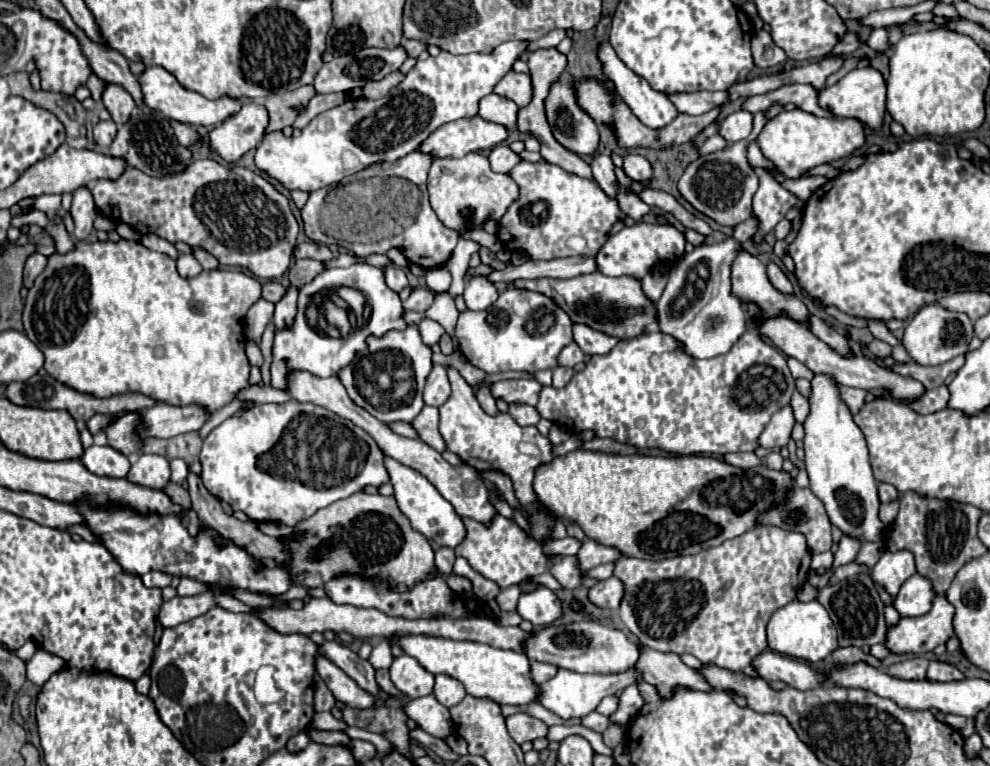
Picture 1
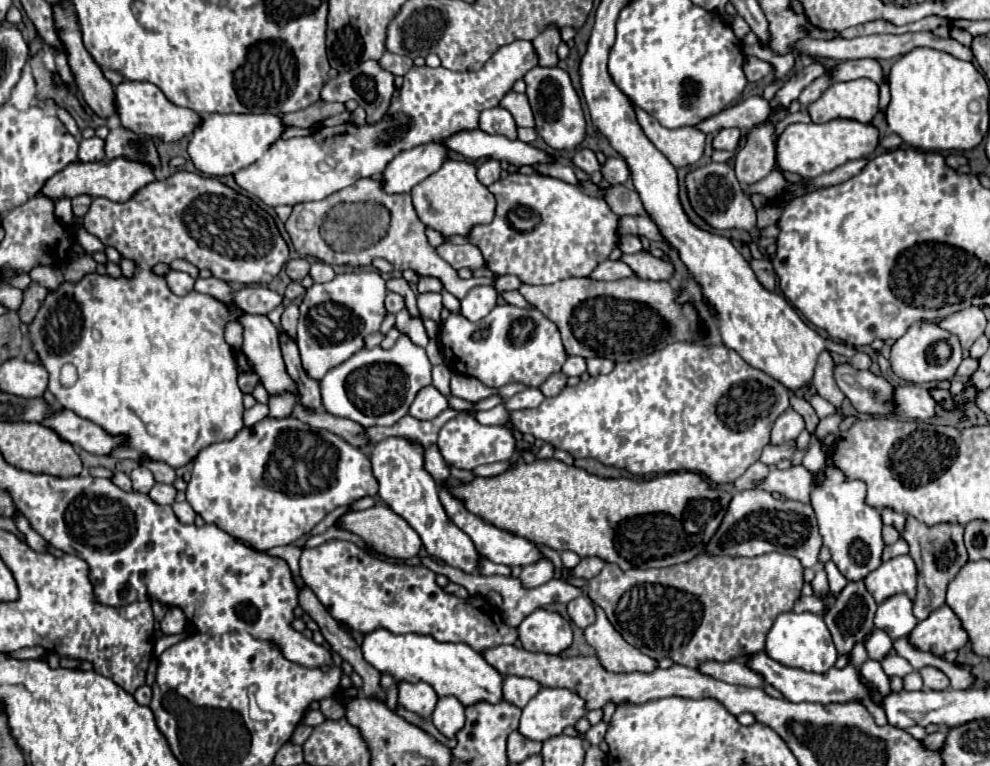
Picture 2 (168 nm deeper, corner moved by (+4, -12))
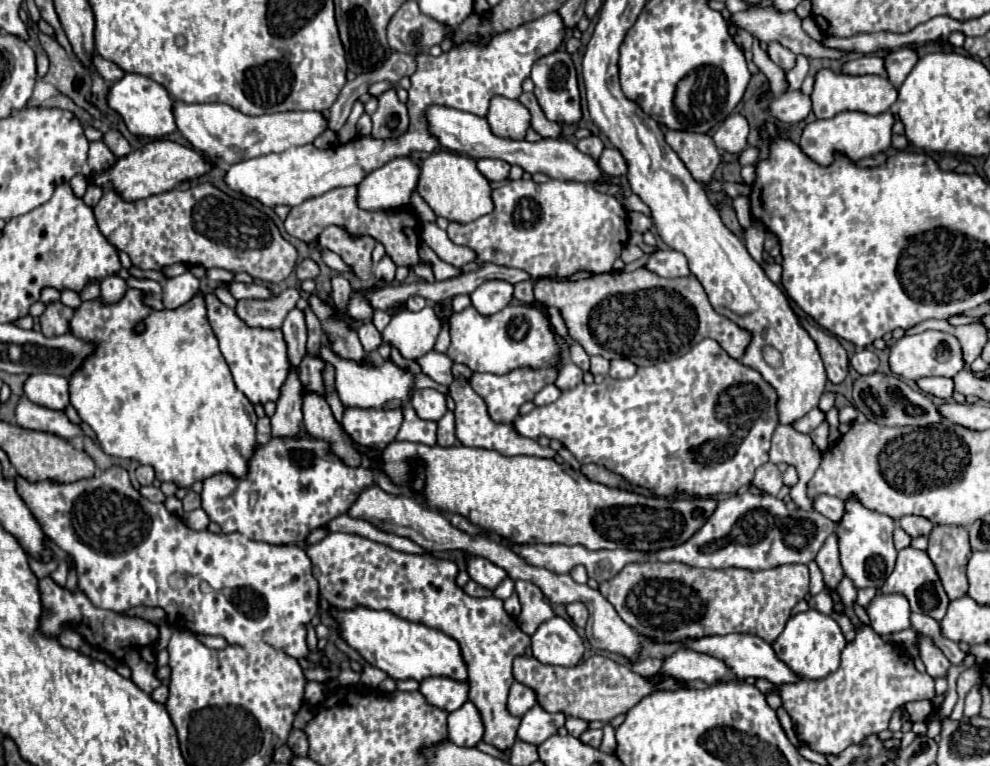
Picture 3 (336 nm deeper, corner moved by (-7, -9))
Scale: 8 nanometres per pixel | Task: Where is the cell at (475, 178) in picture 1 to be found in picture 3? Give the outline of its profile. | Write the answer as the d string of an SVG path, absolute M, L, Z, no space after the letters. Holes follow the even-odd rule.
M448 150L430 154L422 162L422 174L418 182L418 194L434 210L436 216L446 218L448 222L468 224L480 216L486 216L494 210L490 182L478 172L476 160L464 154L454 154Z

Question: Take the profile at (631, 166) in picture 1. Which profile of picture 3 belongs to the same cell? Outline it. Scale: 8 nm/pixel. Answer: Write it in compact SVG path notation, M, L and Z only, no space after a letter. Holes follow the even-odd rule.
M606 148L598 160L598 166L608 174L608 176L614 176L614 178L620 178L620 176L626 176L628 174L628 164L624 160L624 156L620 154L620 150L616 148Z

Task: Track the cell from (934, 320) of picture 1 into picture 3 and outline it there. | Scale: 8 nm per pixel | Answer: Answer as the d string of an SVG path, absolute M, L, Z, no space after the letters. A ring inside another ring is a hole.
M926 330L922 334L904 336L896 342L896 346L890 352L890 368L896 376L920 380L924 376L956 376L960 370L966 370L966 362L962 358L962 348L956 336L938 332L938 330Z

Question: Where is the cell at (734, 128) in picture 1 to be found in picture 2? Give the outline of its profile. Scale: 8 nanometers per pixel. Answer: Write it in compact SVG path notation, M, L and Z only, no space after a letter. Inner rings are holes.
M721 129L715 139L713 139L713 149L735 149L737 143L739 143L739 137L741 137L741 131L739 129Z

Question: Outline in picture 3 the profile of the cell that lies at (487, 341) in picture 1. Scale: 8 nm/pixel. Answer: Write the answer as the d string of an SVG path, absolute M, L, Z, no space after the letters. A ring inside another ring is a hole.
M510 304L492 316L482 316L474 310L474 306L470 306L464 312L452 314L450 334L452 344L448 348L448 356L452 358L452 362L466 364L472 372L504 376L516 368L562 368L566 360L566 352L556 342L546 314L528 304Z

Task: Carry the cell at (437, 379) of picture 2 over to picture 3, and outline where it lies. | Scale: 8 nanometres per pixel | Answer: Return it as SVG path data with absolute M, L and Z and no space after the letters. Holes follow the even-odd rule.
M454 380L448 386L448 394L456 402L456 410L454 410L454 416L456 416L456 438L460 440L460 444L464 444L464 446L478 446L478 448L486 448L486 450L496 450L496 452L500 452L504 456L528 455L554 458L557 454L550 447L540 446L536 440L518 434L514 422L508 422L508 424L494 422L490 418L490 414L488 414L486 402L472 390L472 386L468 382Z

